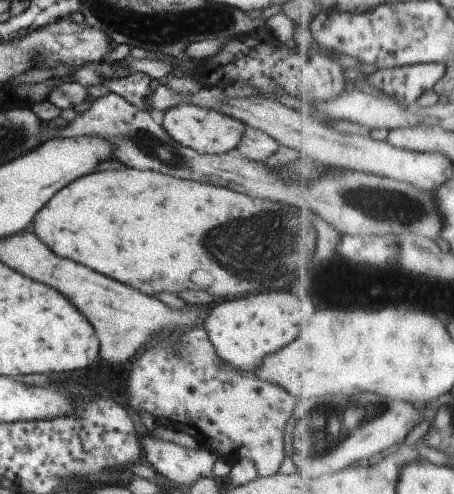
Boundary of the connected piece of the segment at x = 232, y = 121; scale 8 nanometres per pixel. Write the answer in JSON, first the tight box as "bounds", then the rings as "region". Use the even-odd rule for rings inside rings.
{"bounds":[161,104,248,154],"region":[[[178,104],[169,107],[163,117],[161,126],[177,144],[192,148],[201,154],[226,154],[238,145],[243,131],[248,127],[240,120],[222,112],[192,104]]]}

